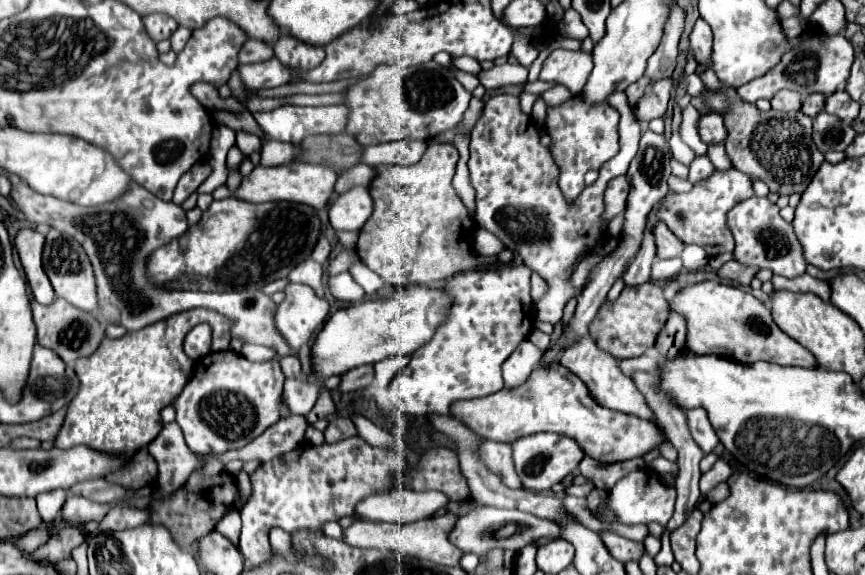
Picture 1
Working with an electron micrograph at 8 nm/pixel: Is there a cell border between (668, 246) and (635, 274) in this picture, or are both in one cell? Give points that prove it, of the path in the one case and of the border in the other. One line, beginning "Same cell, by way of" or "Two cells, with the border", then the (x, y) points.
Two cells, with the border (652, 222), (653, 227), (651, 232), (653, 235), (653, 240), (656, 244), (655, 260)

